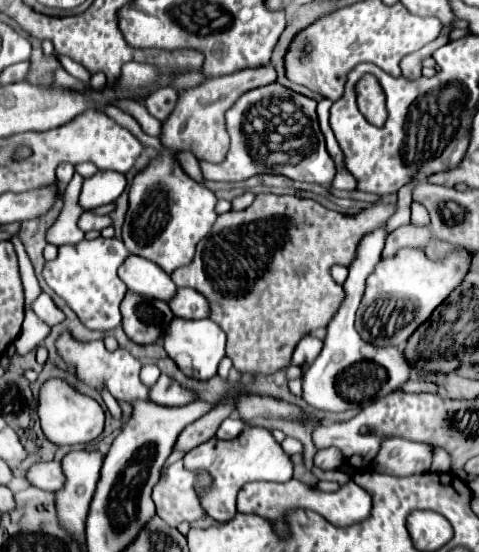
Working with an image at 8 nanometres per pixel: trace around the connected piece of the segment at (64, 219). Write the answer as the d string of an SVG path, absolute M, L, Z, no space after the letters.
M75 173L71 183L65 187L65 195L63 195L65 207L63 207L61 215L57 217L57 221L47 231L47 241L57 247L75 245L75 243L83 241L83 237L85 237L85 233L77 227L77 219L83 213L83 209L77 203L81 187L83 187L83 177L79 173Z

